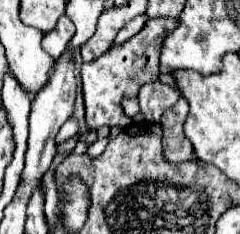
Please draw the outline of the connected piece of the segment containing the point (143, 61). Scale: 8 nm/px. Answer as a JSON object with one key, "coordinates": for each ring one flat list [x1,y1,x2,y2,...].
{"coordinates":[[149,18,139,34,131,40,111,46,107,54,99,56,93,62,81,66,81,80,83,80,83,96,85,96,85,118,87,126,97,130,101,126,131,126,133,118,123,112,123,100,137,98,139,90,147,82,159,80,159,38,169,34,177,26,177,18]]}

